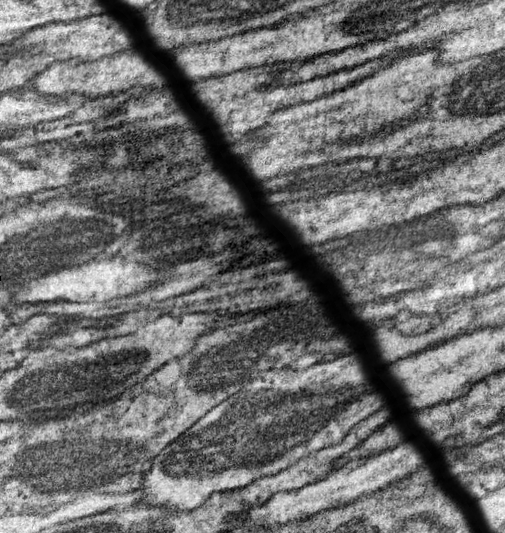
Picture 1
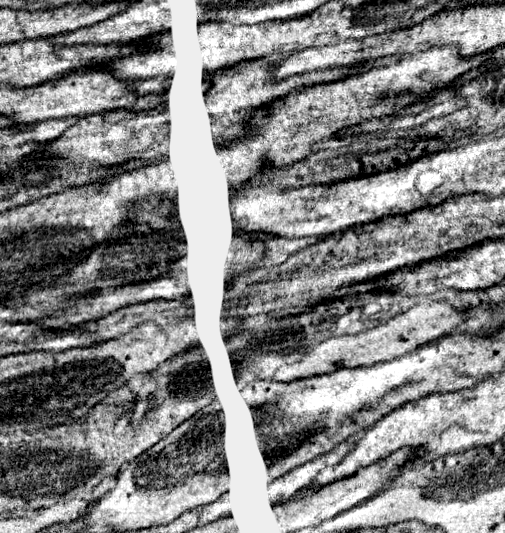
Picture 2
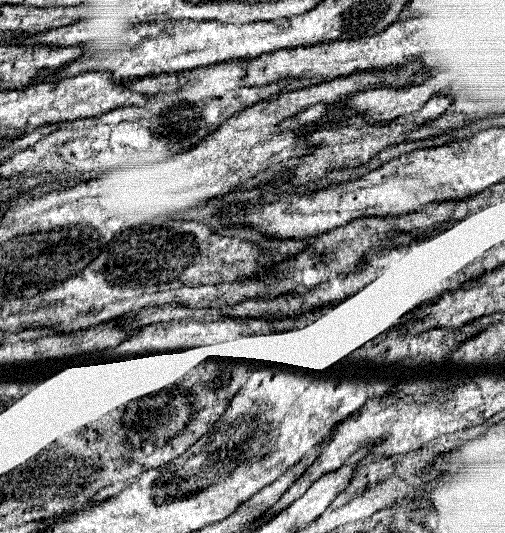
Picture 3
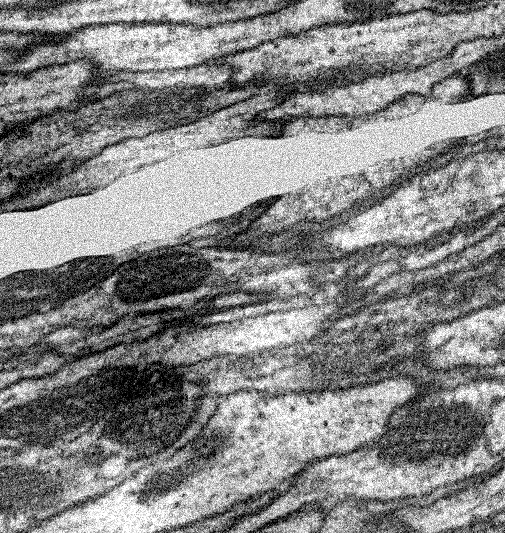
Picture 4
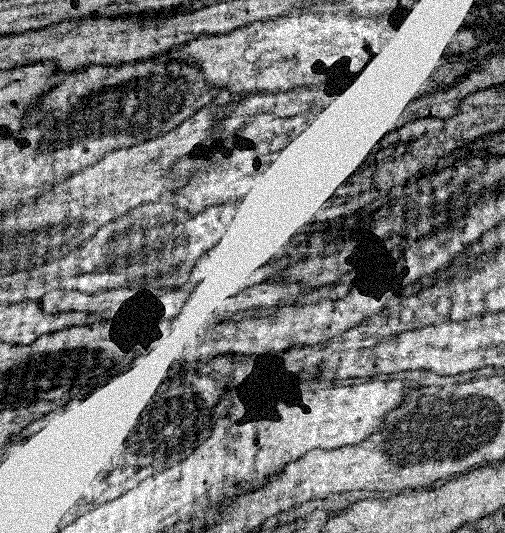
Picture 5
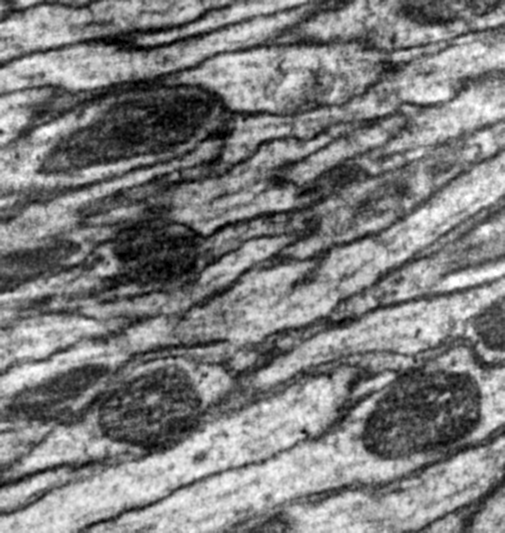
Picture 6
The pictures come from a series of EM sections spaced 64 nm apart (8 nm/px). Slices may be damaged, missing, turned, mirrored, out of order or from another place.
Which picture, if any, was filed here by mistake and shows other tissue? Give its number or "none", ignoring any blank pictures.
none

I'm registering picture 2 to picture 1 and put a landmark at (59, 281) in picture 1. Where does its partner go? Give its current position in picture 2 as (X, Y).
(29, 292)

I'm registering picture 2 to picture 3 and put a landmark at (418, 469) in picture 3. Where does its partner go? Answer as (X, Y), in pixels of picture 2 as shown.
(427, 488)

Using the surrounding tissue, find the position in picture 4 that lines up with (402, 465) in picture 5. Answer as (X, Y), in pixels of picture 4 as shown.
(393, 474)

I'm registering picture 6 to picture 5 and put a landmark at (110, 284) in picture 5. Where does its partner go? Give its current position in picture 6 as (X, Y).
(120, 292)

